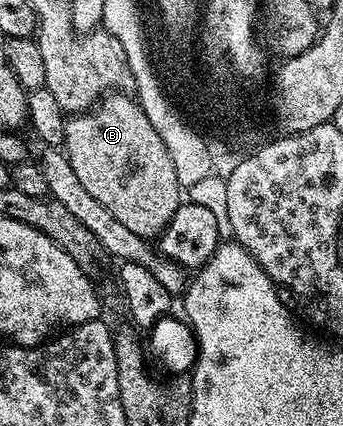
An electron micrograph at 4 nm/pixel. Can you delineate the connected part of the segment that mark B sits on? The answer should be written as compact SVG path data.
M110 95L93 111L71 116L65 122L64 154L81 186L111 213L119 225L145 239L157 238L165 231L179 207L180 188L164 143L160 143L160 135L156 135L152 123L148 123L148 115L144 115L137 100L126 95Z

